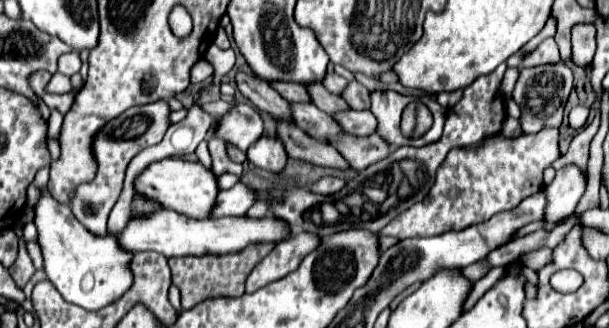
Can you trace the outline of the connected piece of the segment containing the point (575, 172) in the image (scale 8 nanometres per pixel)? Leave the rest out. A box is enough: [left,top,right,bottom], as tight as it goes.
[545,165,587,229]

